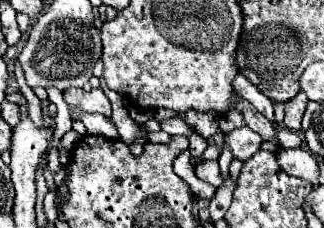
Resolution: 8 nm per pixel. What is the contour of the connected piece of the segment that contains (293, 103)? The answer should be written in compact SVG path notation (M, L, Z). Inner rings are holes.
M298 92L290 102L284 104L284 110L286 110L286 118L284 118L284 126L290 128L290 130L300 130L300 122L302 122L302 114L306 110L306 94L304 92Z

